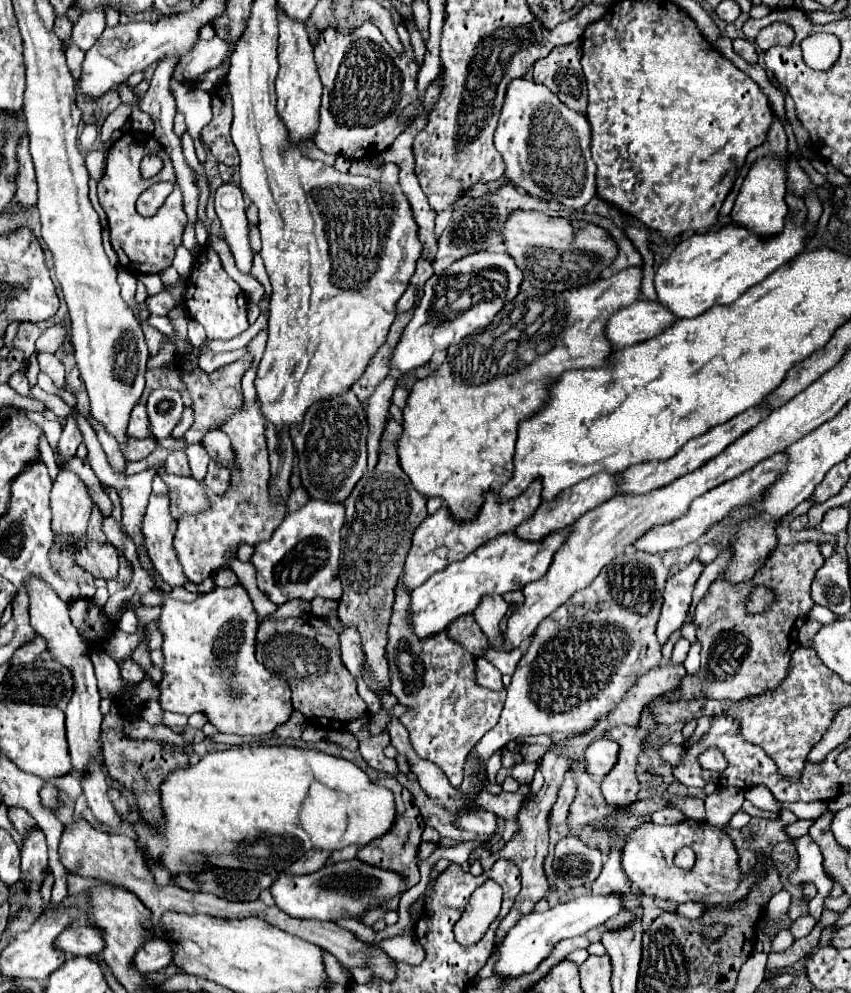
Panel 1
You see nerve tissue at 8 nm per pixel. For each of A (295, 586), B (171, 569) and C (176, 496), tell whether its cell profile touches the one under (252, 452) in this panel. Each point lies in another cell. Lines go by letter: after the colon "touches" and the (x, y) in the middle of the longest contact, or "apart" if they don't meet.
A: touches (273, 532)
B: touches (177, 555)
C: touches (198, 511)

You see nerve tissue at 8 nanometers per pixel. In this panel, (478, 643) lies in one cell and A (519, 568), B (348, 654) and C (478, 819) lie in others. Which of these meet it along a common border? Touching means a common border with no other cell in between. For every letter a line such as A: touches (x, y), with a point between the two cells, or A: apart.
A: touches (458, 617)
B: apart
C: apart

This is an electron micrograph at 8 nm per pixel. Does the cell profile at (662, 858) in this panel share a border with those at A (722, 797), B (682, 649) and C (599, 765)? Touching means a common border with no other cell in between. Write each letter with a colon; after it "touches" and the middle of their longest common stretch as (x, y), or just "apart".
A: touches (713, 825)
B: apart
C: apart

